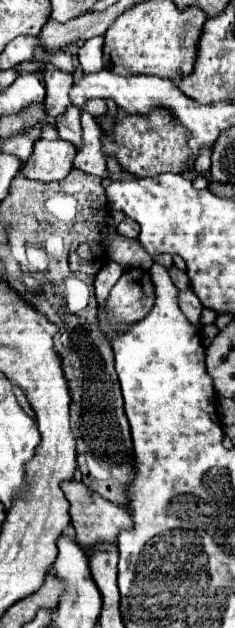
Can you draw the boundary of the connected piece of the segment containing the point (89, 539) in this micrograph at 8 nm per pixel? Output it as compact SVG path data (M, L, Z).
M75 480L63 482L63 492L65 492L65 498L71 504L69 516L71 516L71 524L75 528L75 540L83 548L91 550L97 544L113 544L121 530L133 528L133 520L131 520L131 514L127 510L123 510L123 508L115 506L113 502L101 498L97 492L89 490L83 482L75 482Z

